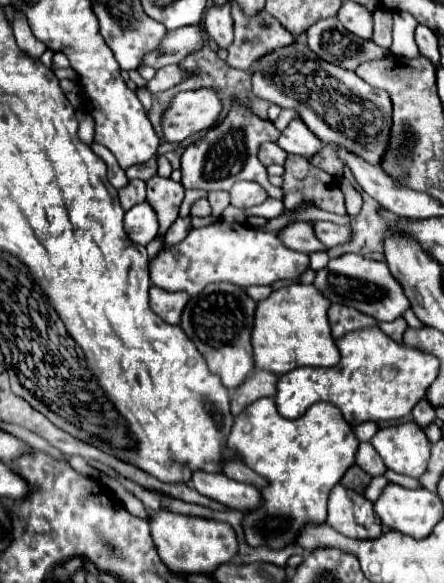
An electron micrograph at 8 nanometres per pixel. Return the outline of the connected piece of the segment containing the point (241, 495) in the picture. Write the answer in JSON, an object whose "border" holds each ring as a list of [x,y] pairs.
{"border":[[[194,470],[190,482],[200,494],[212,500],[218,500],[226,504],[228,508],[234,508],[240,512],[252,510],[260,504],[260,494],[256,488],[252,488],[250,484],[236,482],[220,472],[196,472]]]}

